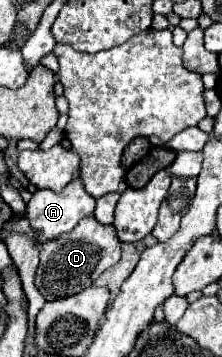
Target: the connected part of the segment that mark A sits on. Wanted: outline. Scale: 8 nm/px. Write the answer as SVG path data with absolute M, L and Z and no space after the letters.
M76 176L72 182L68 182L60 192L54 190L36 190L32 194L32 200L28 202L26 216L30 218L32 228L40 230L40 242L52 240L64 232L70 232L84 216L90 216L96 208L96 198L82 188L82 178Z

